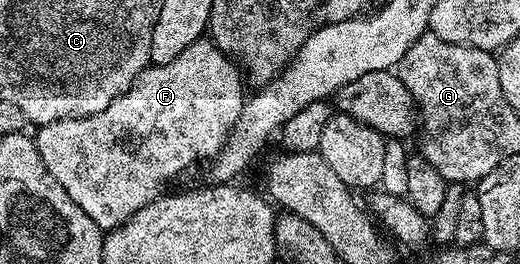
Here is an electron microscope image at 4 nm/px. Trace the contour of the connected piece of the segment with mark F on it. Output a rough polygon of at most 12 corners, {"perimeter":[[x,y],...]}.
{"perimeter":[[211,39],[144,68],[37,154],[119,228],[237,122],[245,76]]}

